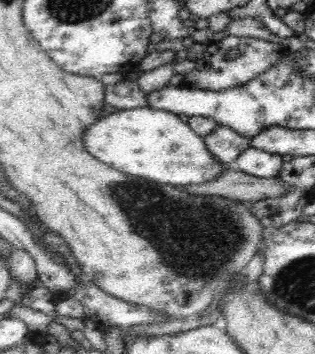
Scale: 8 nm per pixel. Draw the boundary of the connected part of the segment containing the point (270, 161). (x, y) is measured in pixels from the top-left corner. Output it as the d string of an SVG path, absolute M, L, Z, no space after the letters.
M250 147L244 150L235 161L238 163L238 170L244 173L257 177L276 177L285 159L283 155Z

